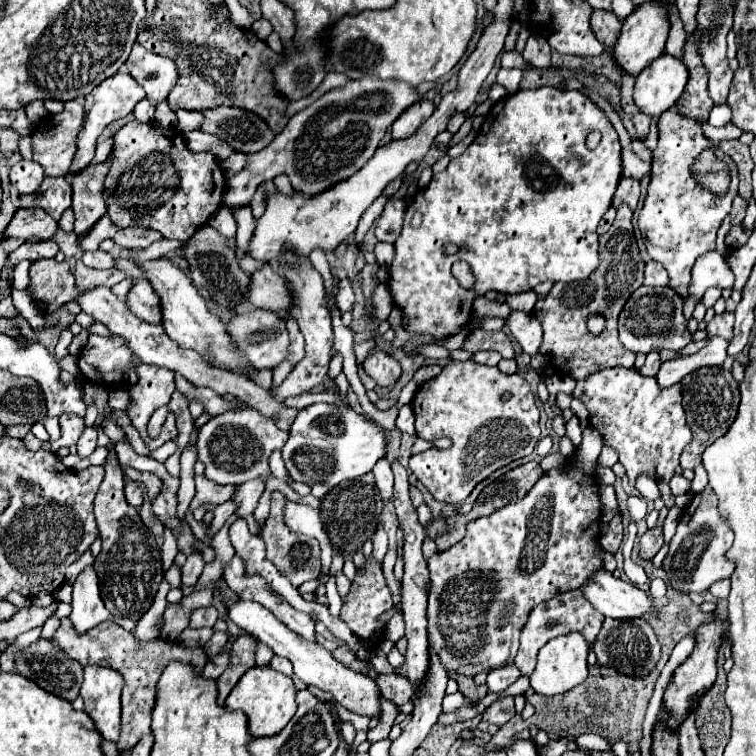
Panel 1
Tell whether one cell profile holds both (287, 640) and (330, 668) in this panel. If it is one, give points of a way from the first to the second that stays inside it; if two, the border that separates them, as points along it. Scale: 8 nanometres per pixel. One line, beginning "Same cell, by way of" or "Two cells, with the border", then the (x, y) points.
Same cell, by way of (310, 661)

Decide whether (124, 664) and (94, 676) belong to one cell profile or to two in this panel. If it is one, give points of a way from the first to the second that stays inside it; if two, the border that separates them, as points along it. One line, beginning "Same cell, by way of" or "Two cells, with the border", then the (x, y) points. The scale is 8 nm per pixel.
Two cells, with the border (83, 668), (88, 665), (110, 668), (117, 671), (124, 678), (124, 686), (121, 692), (121, 734), (118, 744)

